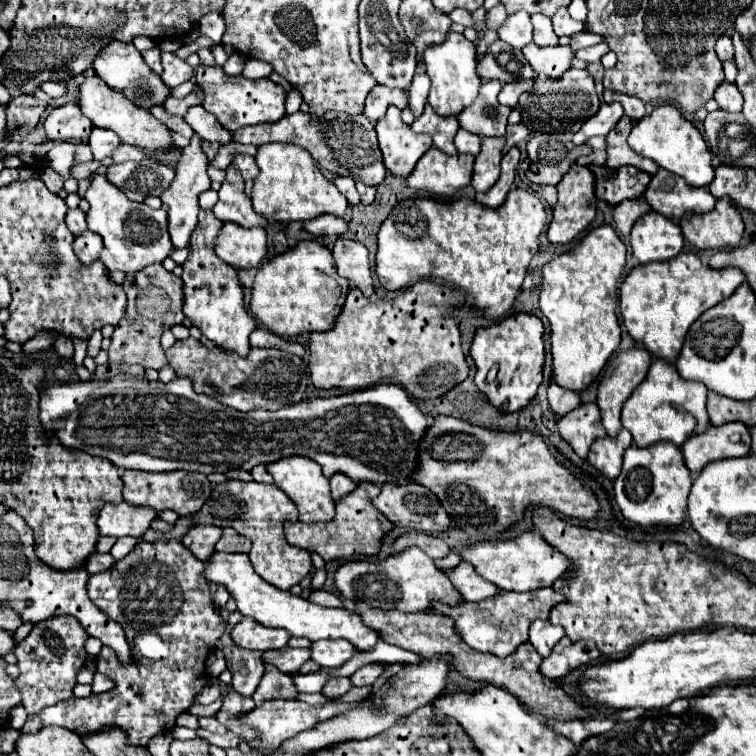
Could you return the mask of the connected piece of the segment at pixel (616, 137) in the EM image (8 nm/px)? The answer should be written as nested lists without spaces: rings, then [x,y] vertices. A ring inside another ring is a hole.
[[[624,116],[624,118],[616,124],[616,128],[608,134],[608,138],[606,138],[606,140],[608,140],[608,162],[606,162],[606,166],[608,166],[608,168],[636,166],[636,168],[644,170],[646,174],[654,176],[654,174],[658,172],[658,164],[656,164],[654,160],[650,160],[650,158],[644,158],[644,156],[636,154],[636,152],[628,146],[626,138],[628,138],[630,130],[632,130],[632,120],[630,120],[628,116]]]

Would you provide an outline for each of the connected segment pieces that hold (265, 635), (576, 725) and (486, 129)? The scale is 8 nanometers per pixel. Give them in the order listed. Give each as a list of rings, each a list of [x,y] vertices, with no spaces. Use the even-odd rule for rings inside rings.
[[[242,618],[242,622],[236,624],[236,628],[232,630],[232,640],[242,648],[266,652],[284,648],[290,636],[282,628],[264,628],[262,624],[256,624],[256,620],[252,618]]]
[[[546,720],[556,732],[564,734],[568,740],[572,740],[574,744],[582,744],[584,740],[588,740],[592,734],[584,728],[584,724],[580,720],[572,720],[572,722],[560,722],[560,720]]]
[[[496,80],[484,82],[480,86],[478,98],[468,108],[464,108],[464,112],[458,114],[458,122],[464,130],[478,134],[482,138],[504,136],[510,108],[498,102],[500,88],[502,84]]]

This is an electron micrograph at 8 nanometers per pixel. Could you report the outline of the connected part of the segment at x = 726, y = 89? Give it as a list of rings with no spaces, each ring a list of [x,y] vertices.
[[[722,82],[722,84],[716,88],[714,100],[716,100],[718,106],[720,106],[722,110],[726,110],[726,112],[740,112],[740,110],[742,110],[742,96],[740,96],[740,90],[736,88],[736,84]]]

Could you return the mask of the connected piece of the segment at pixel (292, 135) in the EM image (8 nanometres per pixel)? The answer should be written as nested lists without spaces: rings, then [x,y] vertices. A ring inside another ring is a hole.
[[[294,112],[280,118],[276,124],[256,124],[248,128],[240,128],[240,132],[232,134],[234,142],[242,144],[254,144],[262,146],[268,142],[290,142],[306,148],[314,162],[320,168],[326,168],[338,176],[352,176],[358,182],[364,182],[368,186],[378,186],[386,178],[384,160],[380,156],[378,140],[374,124],[364,116],[350,116],[344,112],[336,114],[324,114],[324,116],[312,116],[312,112]]]

